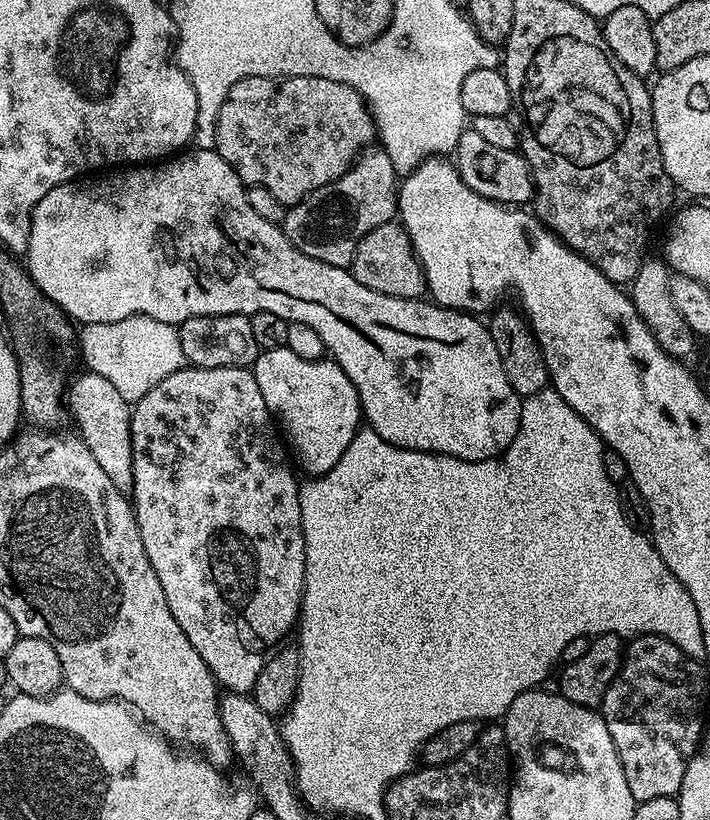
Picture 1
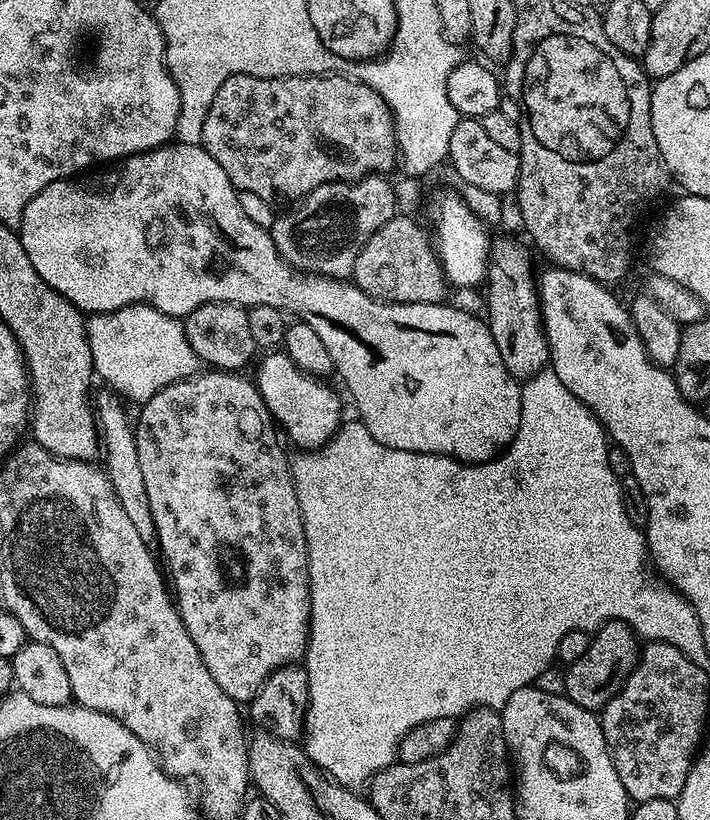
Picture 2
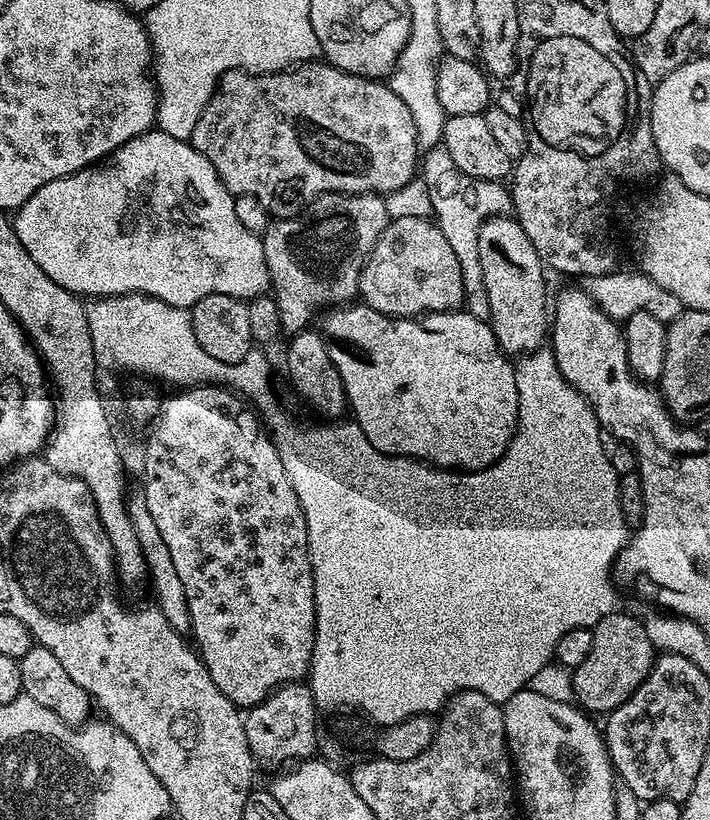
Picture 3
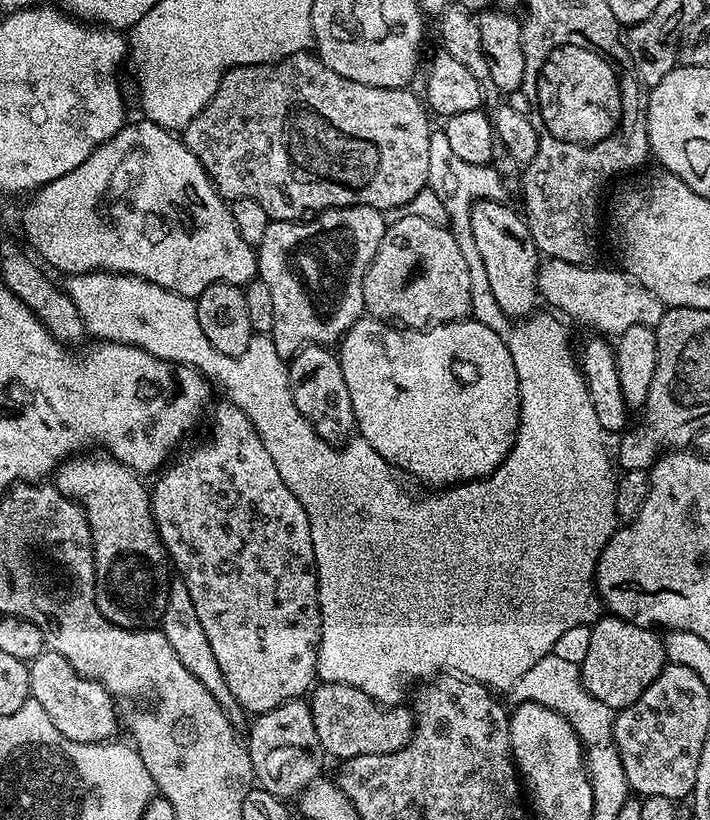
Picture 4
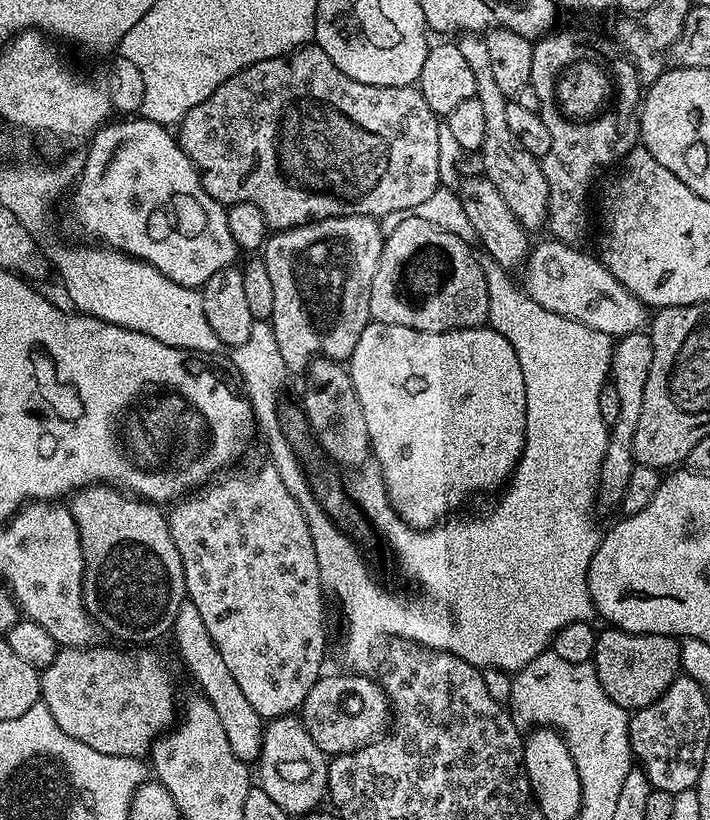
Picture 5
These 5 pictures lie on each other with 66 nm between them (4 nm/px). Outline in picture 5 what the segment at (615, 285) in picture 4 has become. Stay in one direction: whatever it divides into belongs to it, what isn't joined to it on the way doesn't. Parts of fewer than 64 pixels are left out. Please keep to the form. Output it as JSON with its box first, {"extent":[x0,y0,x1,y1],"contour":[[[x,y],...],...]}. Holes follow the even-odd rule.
{"extent":[522,240,650,338],"contour":[[[545,240],[545,244],[537,248],[535,245],[529,251],[522,265],[522,290],[538,302],[538,306],[613,338],[639,332],[649,323],[650,312],[646,305],[630,294],[593,253],[591,256],[588,252],[579,252],[579,247],[563,244],[560,240]]]}

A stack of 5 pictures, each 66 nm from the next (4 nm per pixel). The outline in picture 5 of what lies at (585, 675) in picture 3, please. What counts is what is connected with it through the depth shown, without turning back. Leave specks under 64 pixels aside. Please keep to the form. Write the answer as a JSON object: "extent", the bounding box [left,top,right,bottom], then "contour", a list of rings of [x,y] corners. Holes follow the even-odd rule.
{"extent":[591,626,682,710],"contour":[[[611,626],[605,627],[605,632],[601,631],[596,638],[596,649],[591,658],[593,667],[597,670],[598,682],[602,684],[602,689],[618,704],[618,706],[627,710],[635,710],[637,708],[645,708],[650,706],[650,702],[654,702],[666,689],[670,686],[670,682],[674,682],[677,676],[681,675],[682,669],[680,667],[680,645],[681,641],[674,636],[663,636],[662,634],[630,634],[623,632],[621,628],[613,628]]]}

